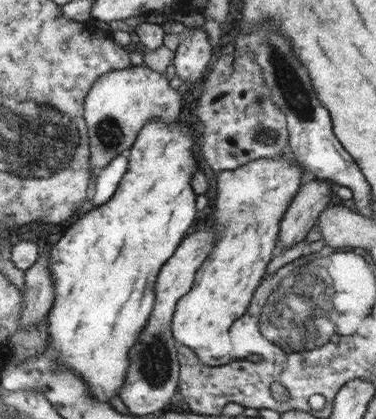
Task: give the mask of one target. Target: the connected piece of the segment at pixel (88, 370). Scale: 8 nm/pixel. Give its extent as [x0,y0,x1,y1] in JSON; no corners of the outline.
[46,121,196,403]

